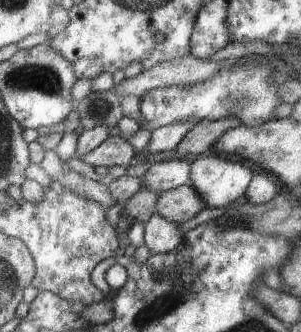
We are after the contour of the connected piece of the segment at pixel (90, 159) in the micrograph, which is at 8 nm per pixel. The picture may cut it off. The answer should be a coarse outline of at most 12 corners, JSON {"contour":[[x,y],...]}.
{"contour":[[112,136],[81,160],[92,167],[134,165],[137,150]]}

